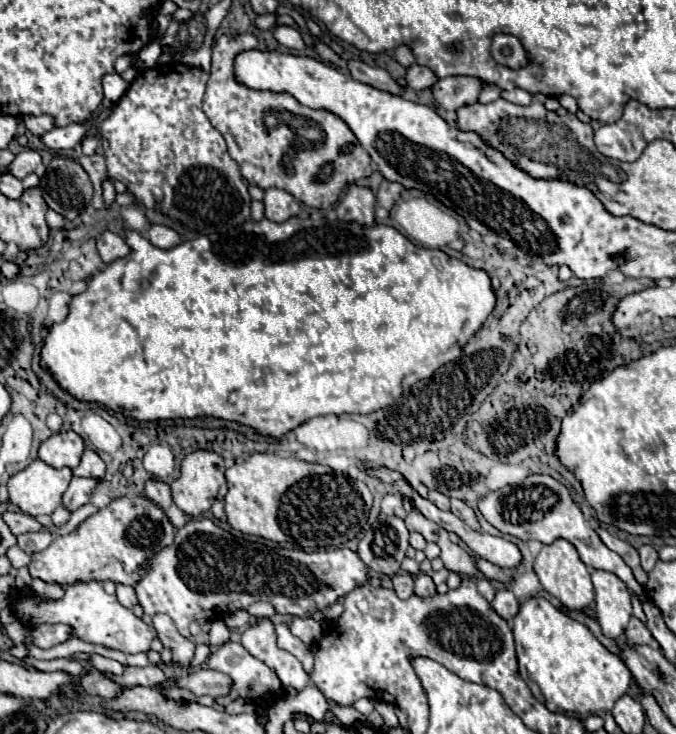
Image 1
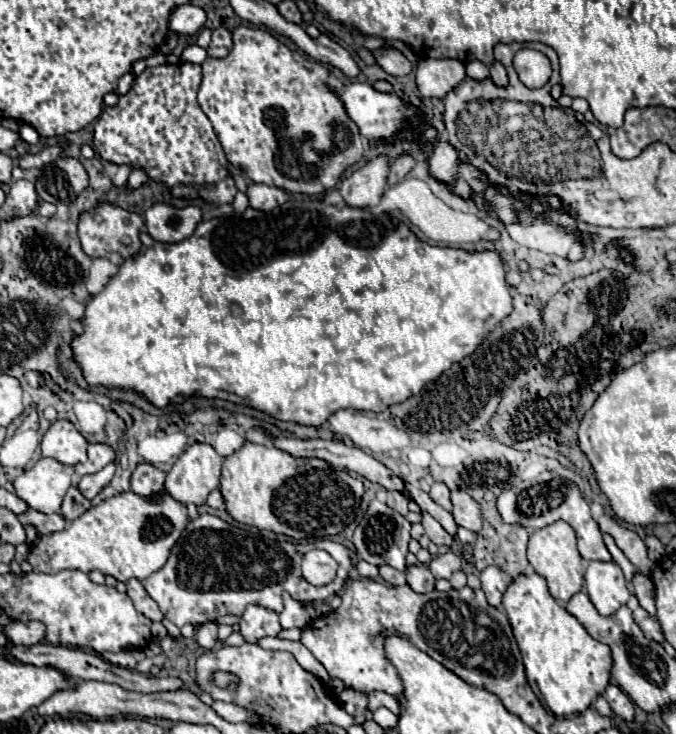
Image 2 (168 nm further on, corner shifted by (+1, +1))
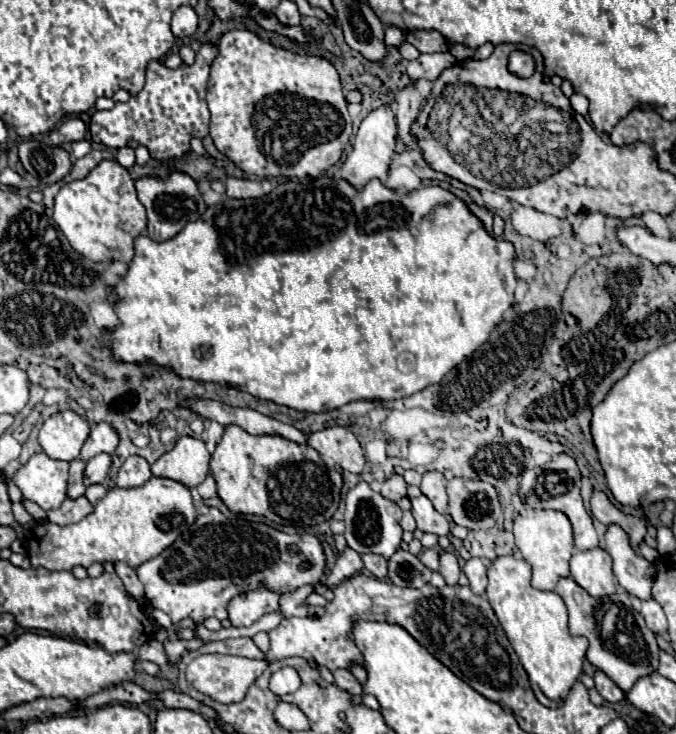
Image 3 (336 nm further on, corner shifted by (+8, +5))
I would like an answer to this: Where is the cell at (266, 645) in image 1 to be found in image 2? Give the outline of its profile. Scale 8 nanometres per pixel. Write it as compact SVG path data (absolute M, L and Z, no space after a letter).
M248 606L240 618L240 632L252 644L264 636L276 636L280 632L278 614L262 606Z

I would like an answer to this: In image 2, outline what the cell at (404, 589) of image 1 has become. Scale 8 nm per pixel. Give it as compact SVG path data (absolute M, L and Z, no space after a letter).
M378 566L378 570L380 570L380 576L382 576L388 584L392 584L392 586L402 586L402 584L406 584L406 574L404 574L404 572L398 572L398 570L390 568L390 566Z

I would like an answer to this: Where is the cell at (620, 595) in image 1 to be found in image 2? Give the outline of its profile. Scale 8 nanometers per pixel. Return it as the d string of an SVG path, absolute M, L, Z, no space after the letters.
M588 562L584 584L588 596L602 616L614 614L628 602L628 588L622 570L614 562Z

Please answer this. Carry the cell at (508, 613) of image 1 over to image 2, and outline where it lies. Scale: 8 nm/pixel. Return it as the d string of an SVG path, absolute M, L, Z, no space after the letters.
M494 566L484 568L480 572L480 582L482 582L482 590L486 594L488 604L494 608L502 608L502 594L508 588L508 578L504 576L504 572Z

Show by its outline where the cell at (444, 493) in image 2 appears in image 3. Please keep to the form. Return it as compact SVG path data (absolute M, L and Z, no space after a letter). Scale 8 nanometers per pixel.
M425 472L421 482L421 492L433 502L439 514L447 512L447 492L445 492L445 478L439 472Z

